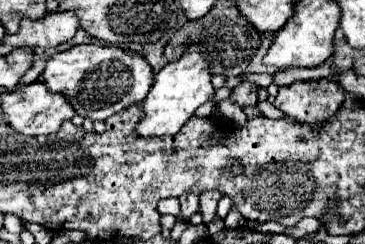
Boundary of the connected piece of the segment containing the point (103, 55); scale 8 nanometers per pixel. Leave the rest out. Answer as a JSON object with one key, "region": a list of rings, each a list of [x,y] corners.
{"region":[[[78,44],[46,60],[44,86],[54,94],[64,94],[74,112],[92,122],[106,120],[136,102],[142,102],[152,86],[152,68],[144,56],[108,44]]]}

